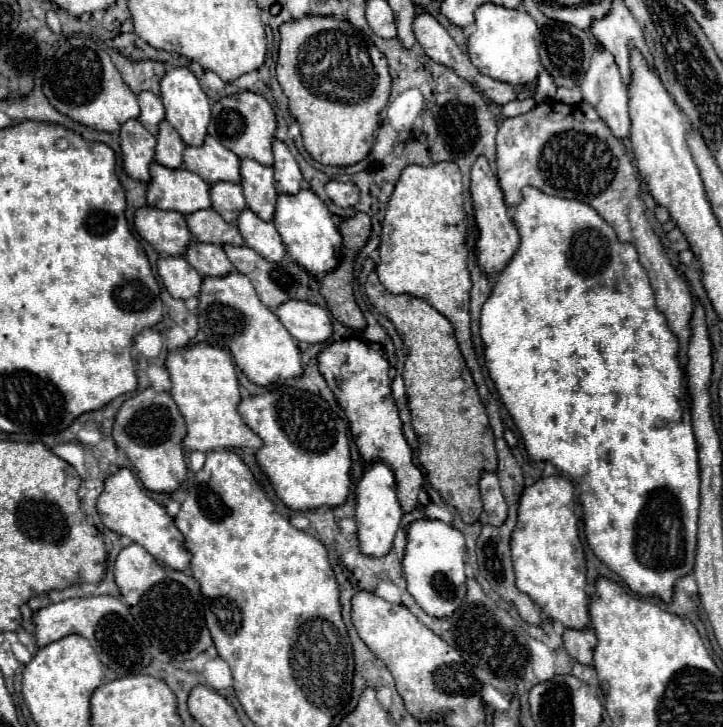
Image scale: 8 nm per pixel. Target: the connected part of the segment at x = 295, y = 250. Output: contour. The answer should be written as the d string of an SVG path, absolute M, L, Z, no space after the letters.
M301 189L297 195L279 195L273 223L287 247L287 255L311 275L321 277L335 269L337 251L343 243L343 237L327 205L311 189Z

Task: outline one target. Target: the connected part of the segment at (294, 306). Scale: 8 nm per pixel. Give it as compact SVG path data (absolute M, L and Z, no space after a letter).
M287 301L277 307L275 315L287 327L287 331L305 345L327 343L333 335L333 325L325 309L303 301Z

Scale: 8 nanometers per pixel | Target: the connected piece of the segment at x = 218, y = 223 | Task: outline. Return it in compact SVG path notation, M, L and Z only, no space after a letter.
M213 209L195 211L185 217L191 235L195 241L213 243L213 245L243 245L243 237L239 229L221 219L219 213Z

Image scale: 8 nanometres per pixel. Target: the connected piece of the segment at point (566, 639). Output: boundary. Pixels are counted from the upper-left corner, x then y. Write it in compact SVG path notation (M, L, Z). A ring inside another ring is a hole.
M567 629L563 633L563 643L565 643L565 649L567 653L581 665L593 665L593 651L595 651L595 645L597 645L597 637L595 637L595 631L593 629L583 629L583 631L577 631L577 629Z

